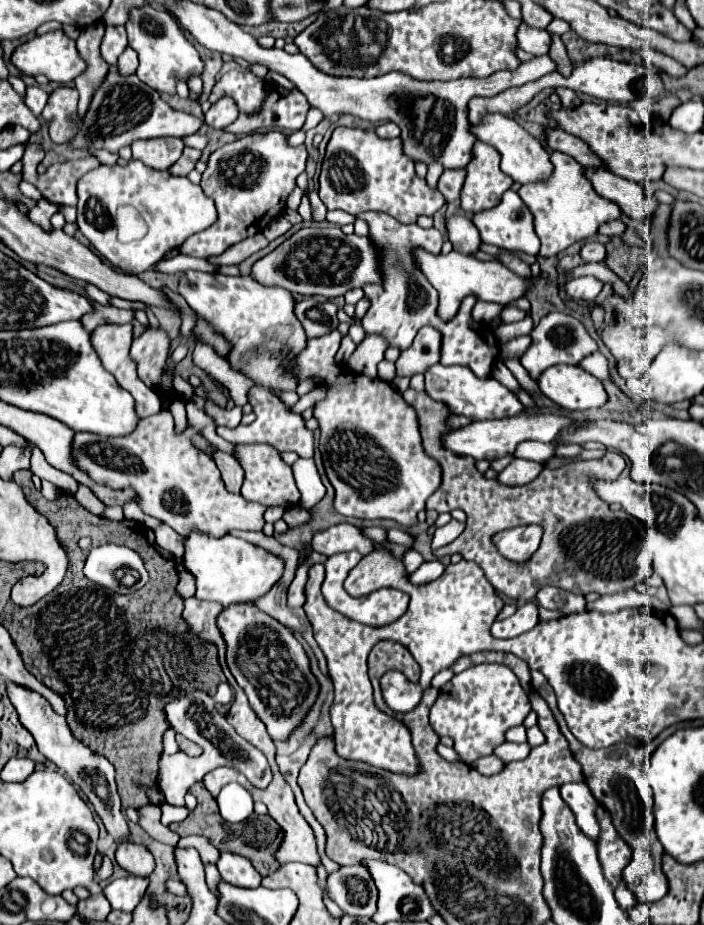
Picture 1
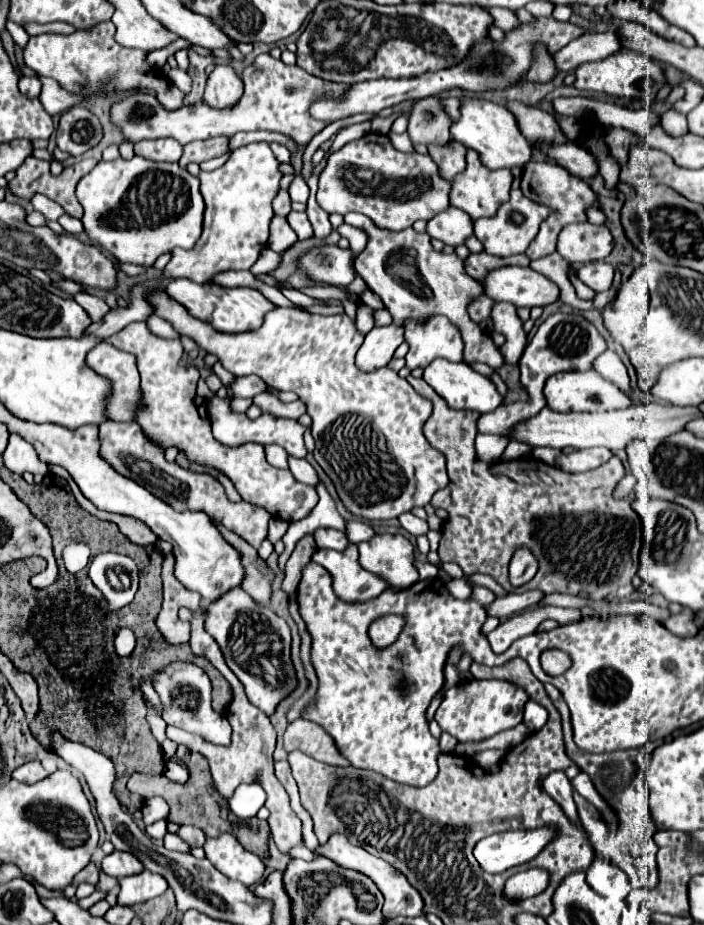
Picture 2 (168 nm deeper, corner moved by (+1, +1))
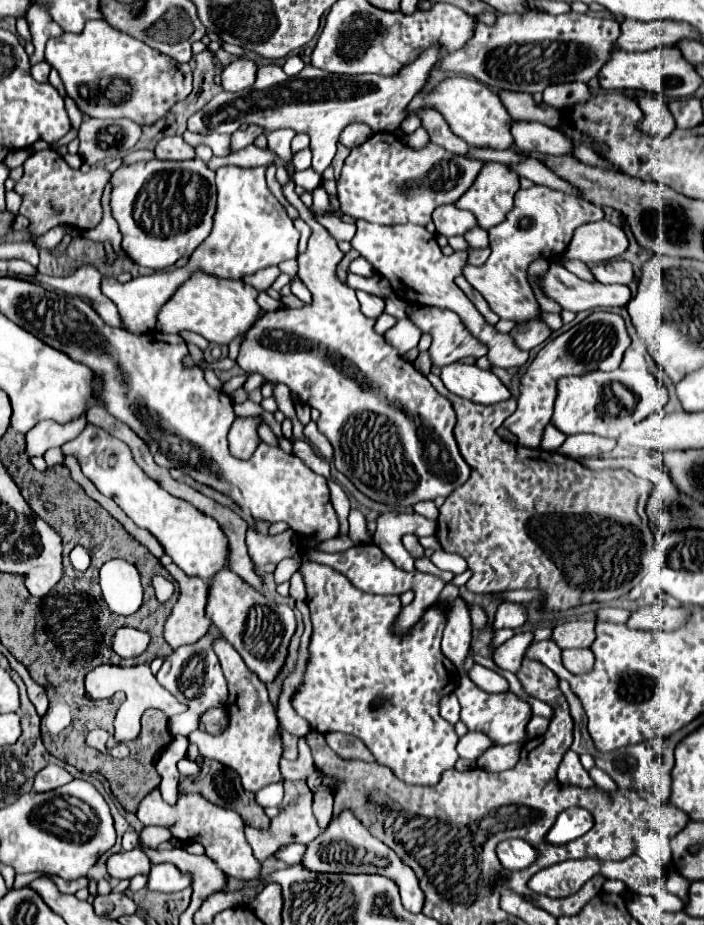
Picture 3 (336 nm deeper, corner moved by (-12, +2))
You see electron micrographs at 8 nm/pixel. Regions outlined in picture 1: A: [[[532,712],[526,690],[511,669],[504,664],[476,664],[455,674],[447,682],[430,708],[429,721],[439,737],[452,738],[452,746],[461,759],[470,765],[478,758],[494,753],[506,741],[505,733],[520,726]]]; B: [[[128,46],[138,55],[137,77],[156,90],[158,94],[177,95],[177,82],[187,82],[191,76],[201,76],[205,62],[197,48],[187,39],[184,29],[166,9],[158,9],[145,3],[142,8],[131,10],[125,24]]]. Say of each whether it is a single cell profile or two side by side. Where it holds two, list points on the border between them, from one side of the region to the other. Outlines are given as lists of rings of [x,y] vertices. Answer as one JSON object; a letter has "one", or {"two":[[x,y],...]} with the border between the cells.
{"A":"one","B":"one"}

